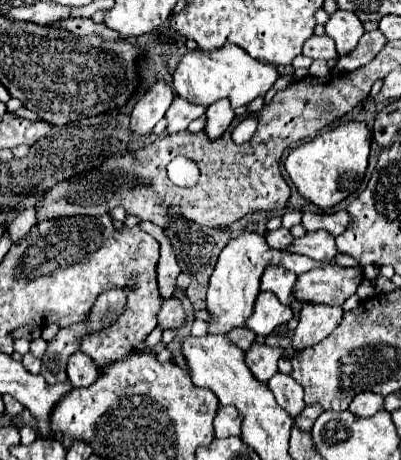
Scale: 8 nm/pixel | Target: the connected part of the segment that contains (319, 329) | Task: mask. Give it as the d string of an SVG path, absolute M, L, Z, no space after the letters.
M302 301L302 311L300 311L300 323L294 329L292 345L296 351L302 347L314 345L328 337L340 323L342 319L342 307L332 307L332 305L318 305L318 303L308 303Z

